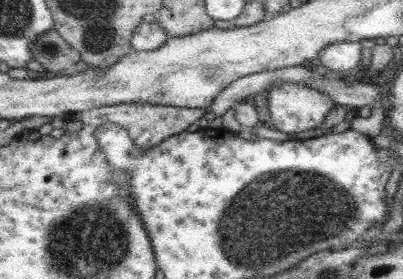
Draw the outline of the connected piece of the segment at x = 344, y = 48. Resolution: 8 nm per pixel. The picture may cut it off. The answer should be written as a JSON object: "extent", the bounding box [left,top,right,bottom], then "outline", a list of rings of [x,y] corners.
{"extent":[318,42,361,74],"outline":[[[359,42],[332,43],[321,49],[318,58],[330,74],[348,74],[361,66],[361,49]]]}

